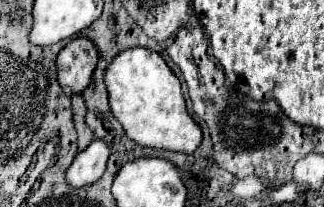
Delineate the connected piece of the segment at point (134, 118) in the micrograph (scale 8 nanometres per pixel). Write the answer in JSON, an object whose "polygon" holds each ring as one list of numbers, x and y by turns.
{"polygon":[[135,47,123,51,107,67,105,83,109,91,109,105,113,117,123,125,127,137,141,147,195,153,201,145,201,129,191,119,181,93,181,83,167,67,159,53,151,49]]}

